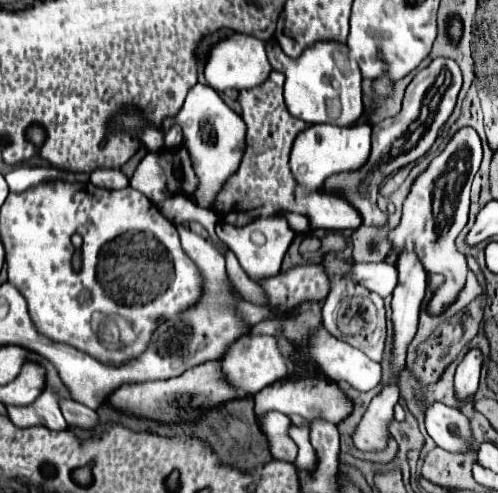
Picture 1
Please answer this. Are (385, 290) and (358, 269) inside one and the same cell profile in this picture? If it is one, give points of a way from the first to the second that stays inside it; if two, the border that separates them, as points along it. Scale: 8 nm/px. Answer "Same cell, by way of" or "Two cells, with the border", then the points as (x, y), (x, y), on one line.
Same cell, by way of (384, 284)

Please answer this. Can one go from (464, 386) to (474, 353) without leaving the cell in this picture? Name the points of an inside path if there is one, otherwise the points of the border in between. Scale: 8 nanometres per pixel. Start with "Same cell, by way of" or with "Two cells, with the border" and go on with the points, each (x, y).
Same cell, by way of (471, 359)

